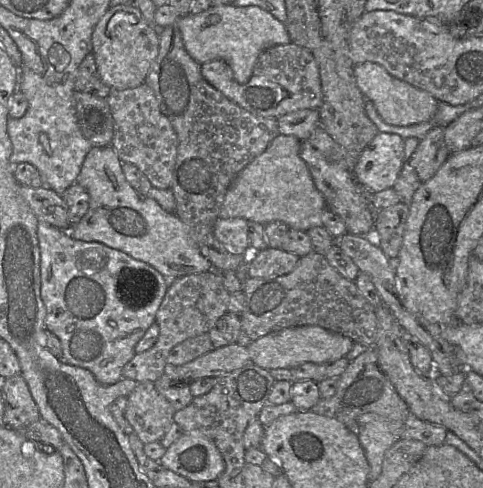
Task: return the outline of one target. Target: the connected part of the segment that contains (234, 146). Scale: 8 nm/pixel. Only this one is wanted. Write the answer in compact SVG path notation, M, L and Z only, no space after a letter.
M174 23L164 28L156 26L159 34L159 53L145 83L157 99L160 111L170 121L178 139L177 158L173 171L175 214L188 228L200 253L212 265L212 269L236 271L244 263L245 256L230 253L215 237L214 224L219 218L226 192L237 174L253 159L262 154L271 141L280 135L277 118L262 117L250 113L214 88L201 74L201 64L186 51L179 27Z

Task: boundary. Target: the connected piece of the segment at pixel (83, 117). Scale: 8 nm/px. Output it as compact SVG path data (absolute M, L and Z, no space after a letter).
M75 91L74 101L78 125L84 137L93 147L111 146L114 121L106 99Z

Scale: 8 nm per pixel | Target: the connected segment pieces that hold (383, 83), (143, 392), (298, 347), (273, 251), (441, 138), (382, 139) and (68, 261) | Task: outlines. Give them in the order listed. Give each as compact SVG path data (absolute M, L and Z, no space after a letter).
M364 62L354 66L356 82L363 95L371 100L379 116L393 126L412 126L424 123L433 118L439 101L429 92L390 75L381 65Z
M140 382L127 396L124 415L134 433L146 444L160 442L174 423L175 412L152 382Z
M317 325L287 328L271 332L247 346L251 363L266 370L294 368L303 363L322 364L344 358L354 347L354 342L339 333L331 332Z
M268 247L248 264L248 277L275 278L290 273L301 258L280 248Z
M436 127L420 140L409 162L424 183L435 176L451 154L445 143L445 128Z
M379 132L356 160L357 183L371 192L393 188L404 164L405 139Z
M44 221L38 222L37 236L40 250L41 298L46 308L45 326L60 341L63 361L90 371L103 385L112 385L122 379L123 367L136 355L135 346L147 329L155 322L156 313L168 289L168 280L151 265L132 258L123 251L110 248L100 242L85 242L72 238L63 231Z

